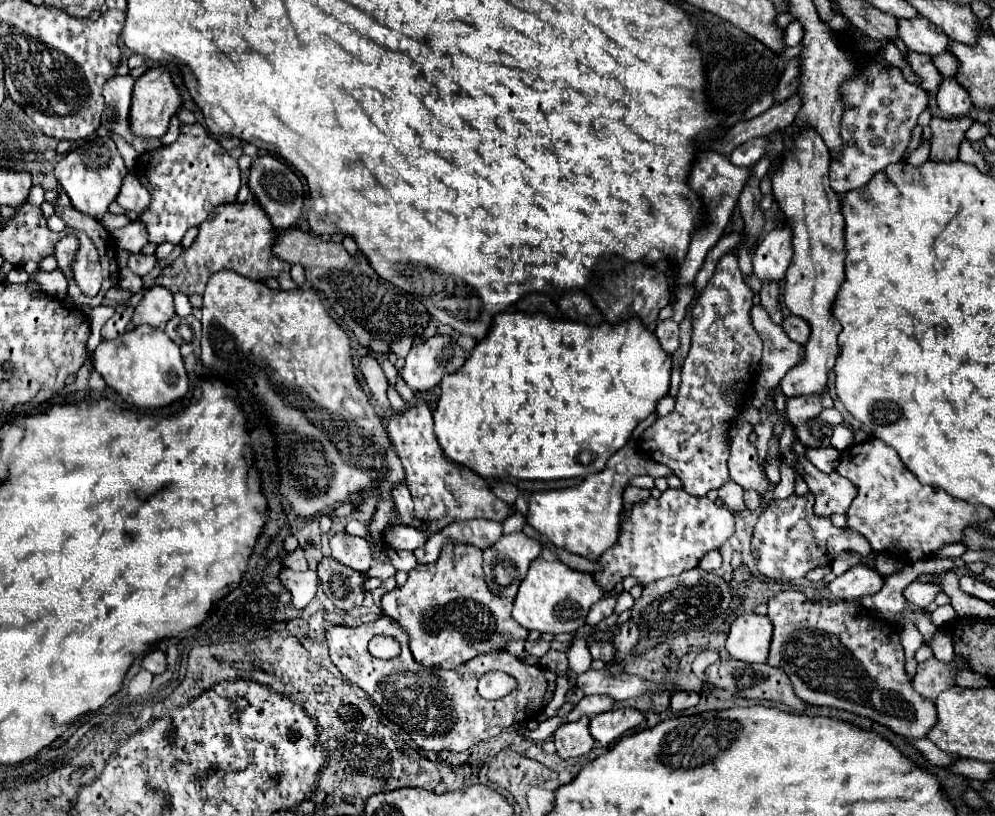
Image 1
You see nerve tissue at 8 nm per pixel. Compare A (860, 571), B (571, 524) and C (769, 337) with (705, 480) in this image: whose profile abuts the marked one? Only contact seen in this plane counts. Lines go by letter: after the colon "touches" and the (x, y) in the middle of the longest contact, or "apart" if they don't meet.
A: apart
B: touches (655, 461)
C: touches (761, 340)

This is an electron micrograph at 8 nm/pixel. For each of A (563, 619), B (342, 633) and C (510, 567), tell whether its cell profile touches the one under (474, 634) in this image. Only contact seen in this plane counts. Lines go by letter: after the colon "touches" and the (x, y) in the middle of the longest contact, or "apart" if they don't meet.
A: touches (515, 619)
B: touches (432, 667)
C: touches (487, 581)

